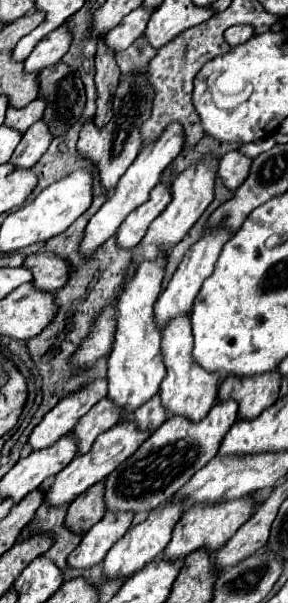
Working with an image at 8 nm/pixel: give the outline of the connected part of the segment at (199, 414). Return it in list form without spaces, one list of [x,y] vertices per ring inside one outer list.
[[[181,314],[181,316],[169,320],[169,324],[165,324],[161,346],[163,346],[163,360],[165,360],[165,366],[167,366],[167,376],[161,382],[161,392],[159,394],[161,394],[165,410],[173,416],[187,416],[193,422],[203,420],[217,400],[221,374],[219,372],[207,372],[191,356],[193,334],[191,334],[189,314]]]

